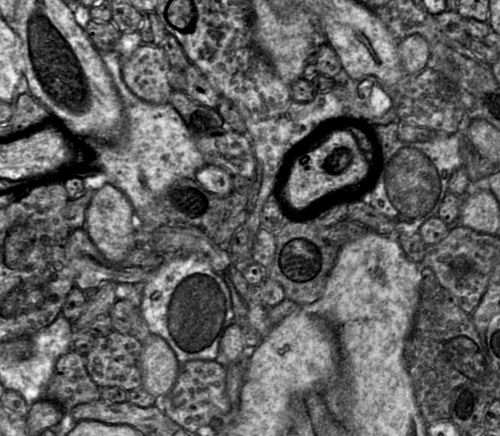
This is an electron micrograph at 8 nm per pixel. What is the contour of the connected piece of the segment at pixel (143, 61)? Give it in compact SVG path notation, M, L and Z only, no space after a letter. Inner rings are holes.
M142 44L129 58L122 60L122 77L127 87L137 97L154 104L169 102L173 91L168 80L170 69L171 66L162 46Z

